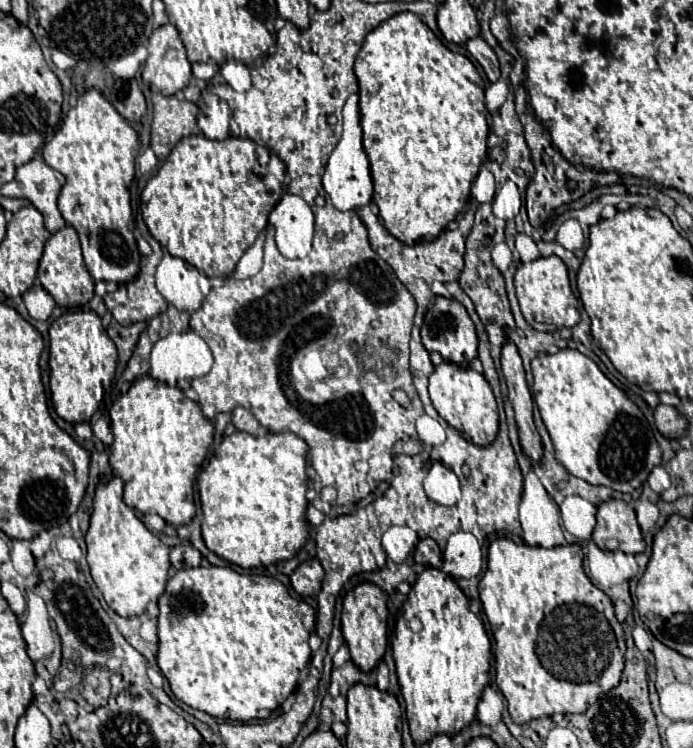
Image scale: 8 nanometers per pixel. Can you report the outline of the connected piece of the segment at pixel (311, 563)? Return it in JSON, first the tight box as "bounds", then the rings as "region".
{"bounds":[290,560,324,596],"region":[[[306,560],[292,572],[290,582],[300,596],[316,596],[320,592],[322,578],[324,578],[322,564],[318,560]]]}

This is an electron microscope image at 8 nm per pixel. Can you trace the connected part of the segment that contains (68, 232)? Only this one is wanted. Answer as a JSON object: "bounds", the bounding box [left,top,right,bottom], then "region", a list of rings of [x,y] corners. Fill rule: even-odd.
{"bounds":[38,226,94,308],"region":[[[64,226],[62,230],[58,230],[56,234],[52,234],[46,240],[44,246],[44,254],[38,266],[38,278],[40,284],[44,286],[44,290],[54,298],[54,302],[60,308],[84,308],[92,296],[94,296],[94,278],[90,276],[86,264],[84,264],[84,256],[82,256],[82,246],[78,240],[78,234],[72,226]]]}

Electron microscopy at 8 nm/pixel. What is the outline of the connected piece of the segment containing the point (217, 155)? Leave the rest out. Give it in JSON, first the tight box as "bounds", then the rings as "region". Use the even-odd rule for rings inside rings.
{"bounds":[142,136,284,278],"region":[[[204,136],[182,138],[148,180],[142,190],[142,208],[146,210],[144,222],[152,234],[172,256],[196,266],[208,278],[228,278],[242,254],[254,244],[256,234],[266,228],[268,214],[284,194],[284,162],[268,148],[258,146],[248,138],[230,136],[226,140],[208,140]]]}

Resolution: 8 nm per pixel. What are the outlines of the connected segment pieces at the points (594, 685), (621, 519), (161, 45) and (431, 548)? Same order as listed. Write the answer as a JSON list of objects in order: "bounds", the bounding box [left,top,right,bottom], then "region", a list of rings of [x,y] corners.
[{"bounds":[478,538,626,724],"region":[[[496,538],[488,548],[488,568],[478,590],[496,640],[496,684],[504,694],[508,712],[516,724],[526,724],[556,712],[584,712],[620,682],[626,652],[624,632],[614,616],[612,600],[590,582],[582,560],[584,552],[578,544],[542,548],[510,538]]]},{"bounds":[592,500,646,554],"region":[[[606,500],[598,504],[596,528],[592,540],[596,546],[604,548],[606,540],[616,538],[620,542],[620,550],[626,554],[640,554],[646,548],[642,530],[636,522],[634,508],[624,500]]]},{"bounds":[142,24,190,94],"region":[[[172,24],[156,28],[148,42],[148,60],[144,62],[142,80],[154,84],[162,94],[184,90],[190,80],[190,62],[180,38]]]},{"bounds":[414,538,442,566],"region":[[[422,538],[414,550],[414,560],[424,566],[442,566],[442,552],[432,538]]]}]

